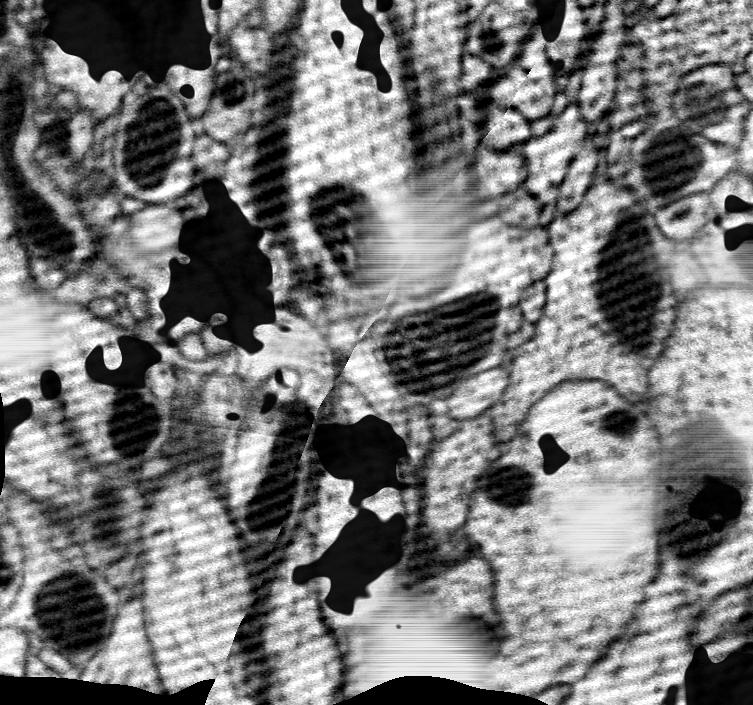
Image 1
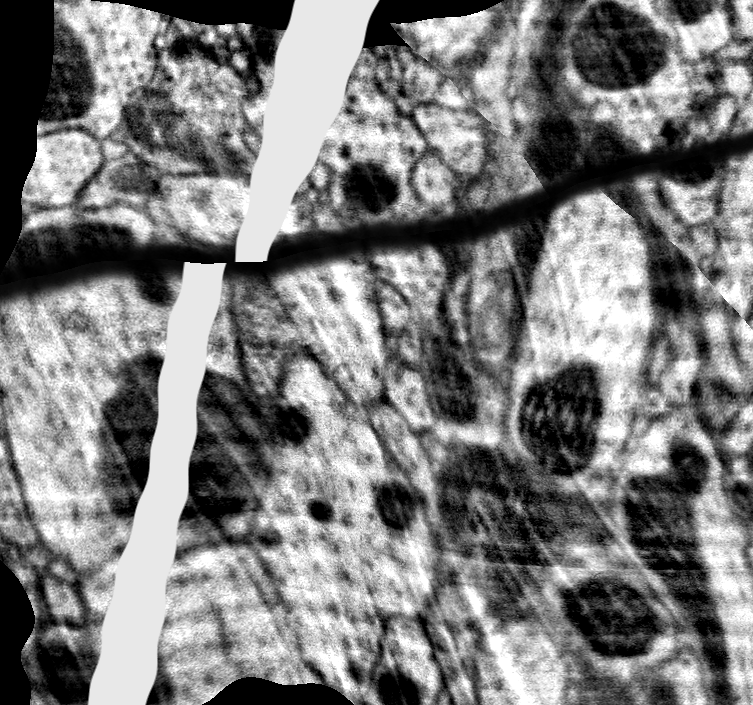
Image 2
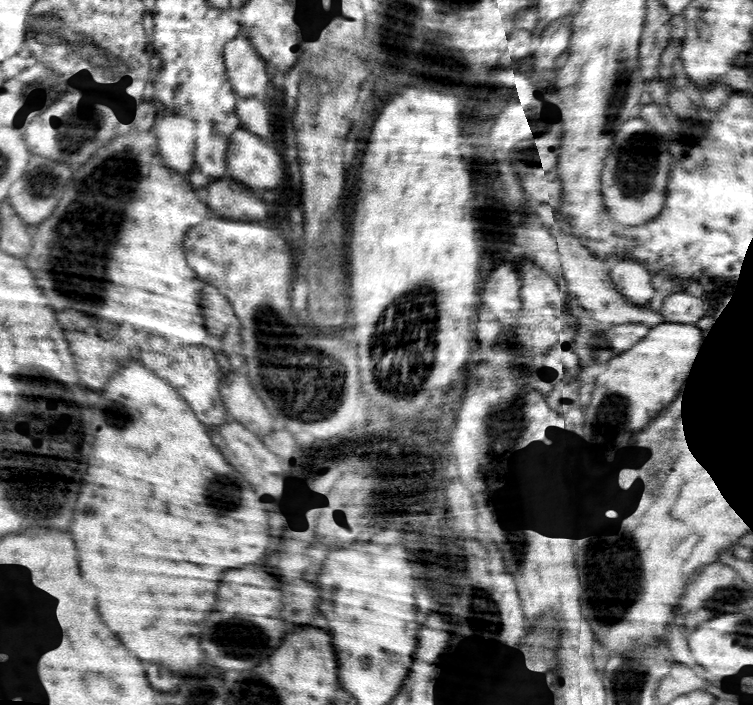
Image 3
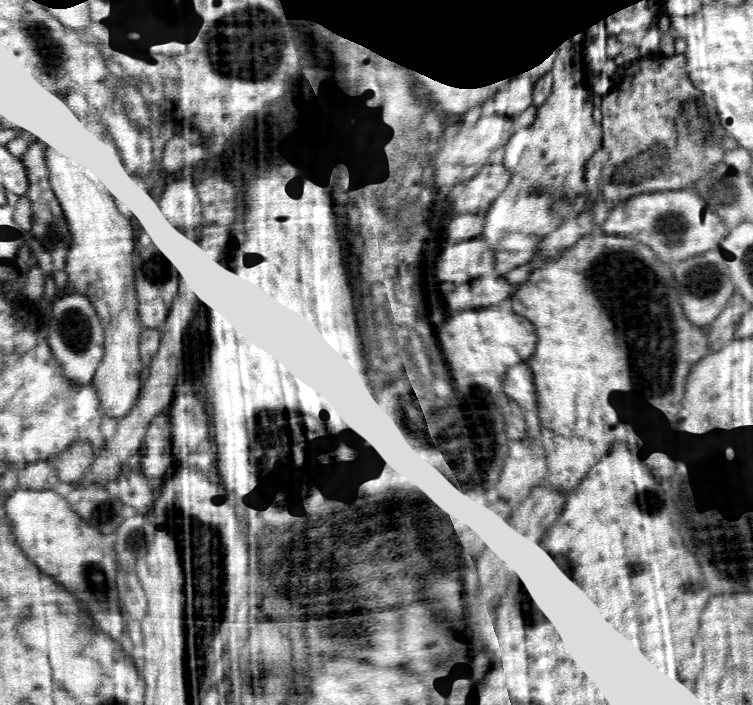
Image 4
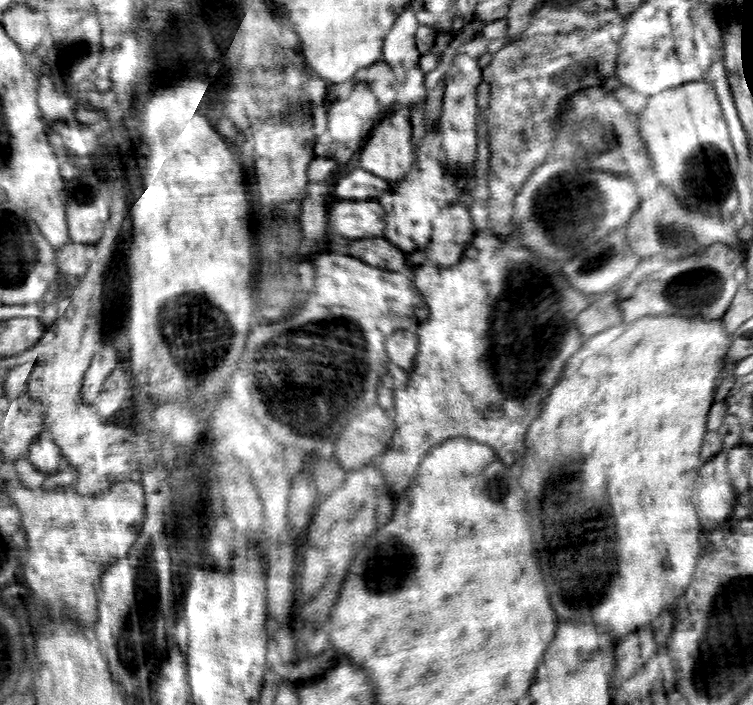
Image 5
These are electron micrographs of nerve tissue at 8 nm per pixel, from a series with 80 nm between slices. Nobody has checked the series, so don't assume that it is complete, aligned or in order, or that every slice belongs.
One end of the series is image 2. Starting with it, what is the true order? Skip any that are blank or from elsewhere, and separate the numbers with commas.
2, 4, 3, 5, 1

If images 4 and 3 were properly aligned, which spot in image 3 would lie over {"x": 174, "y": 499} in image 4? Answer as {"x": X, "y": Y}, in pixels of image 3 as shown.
{"x": 522, "y": 368}

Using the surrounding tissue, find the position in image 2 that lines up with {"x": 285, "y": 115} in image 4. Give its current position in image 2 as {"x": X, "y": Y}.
{"x": 586, "y": 122}

